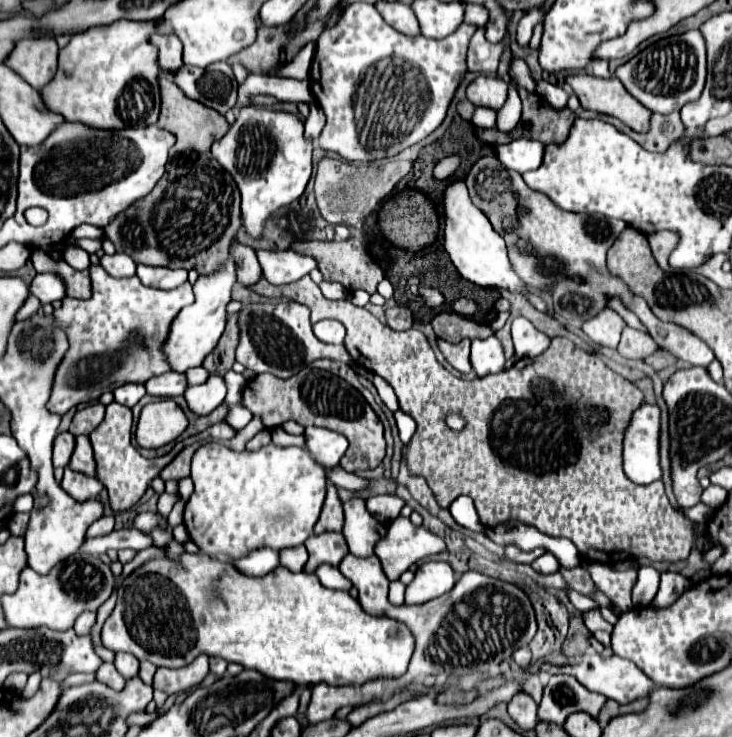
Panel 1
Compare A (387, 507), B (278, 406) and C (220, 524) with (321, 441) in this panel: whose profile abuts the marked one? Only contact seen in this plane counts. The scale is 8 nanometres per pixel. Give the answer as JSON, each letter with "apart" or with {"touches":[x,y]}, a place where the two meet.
{"A":"apart","B":{"touches":[334,432]},"C":{"touches":[315,458]}}

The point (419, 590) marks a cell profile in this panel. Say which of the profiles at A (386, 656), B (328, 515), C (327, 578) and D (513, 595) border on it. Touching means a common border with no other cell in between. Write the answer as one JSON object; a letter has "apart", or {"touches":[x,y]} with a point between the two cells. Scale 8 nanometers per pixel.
{"A":"apart","B":"apart","C":"apart","D":{"touches":[434,597]}}

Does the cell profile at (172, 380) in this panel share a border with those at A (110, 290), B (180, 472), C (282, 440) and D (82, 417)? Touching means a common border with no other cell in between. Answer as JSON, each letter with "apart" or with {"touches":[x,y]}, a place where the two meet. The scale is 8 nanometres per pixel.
{"A":{"touches":[157,375]},"B":"apart","C":"apart","D":"apart"}

